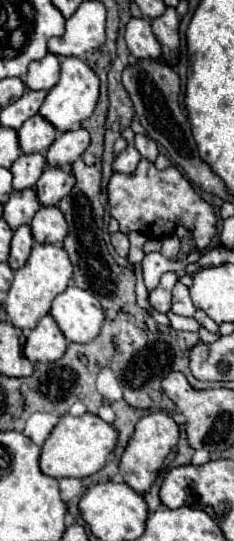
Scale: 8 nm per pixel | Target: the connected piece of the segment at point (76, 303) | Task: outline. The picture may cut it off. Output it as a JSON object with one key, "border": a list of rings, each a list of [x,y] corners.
{"border":[[[73,284],[53,300],[49,314],[61,328],[63,336],[77,344],[91,342],[103,324],[103,308],[99,300],[91,292]]]}

